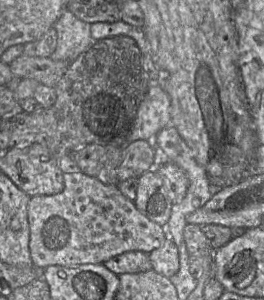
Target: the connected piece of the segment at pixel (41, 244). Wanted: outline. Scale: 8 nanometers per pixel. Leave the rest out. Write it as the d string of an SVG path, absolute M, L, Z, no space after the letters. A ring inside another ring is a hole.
M79 172L64 173L64 190L51 196L33 196L28 203L30 228L30 256L35 268L50 265L76 267L85 264L103 264L109 259L127 252L151 251L162 246L168 239L166 226L161 226L144 214L127 199L117 185L105 185L96 178Z

